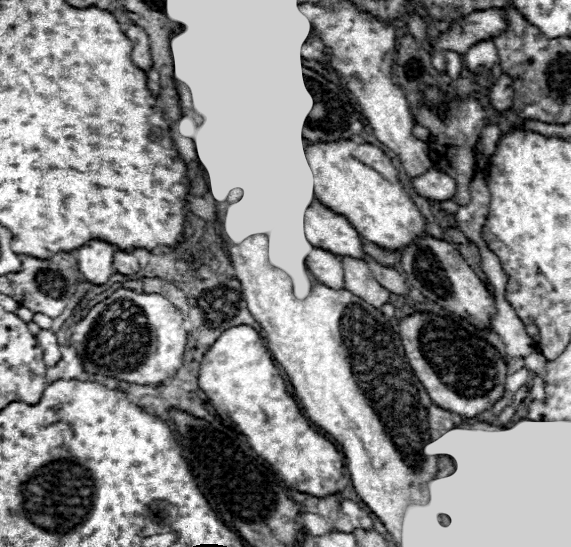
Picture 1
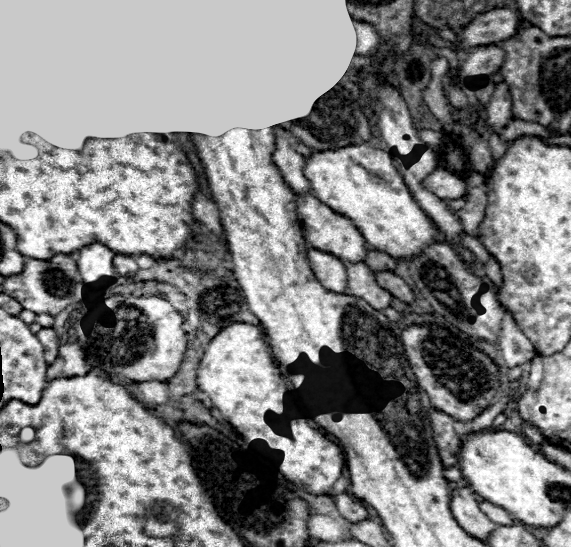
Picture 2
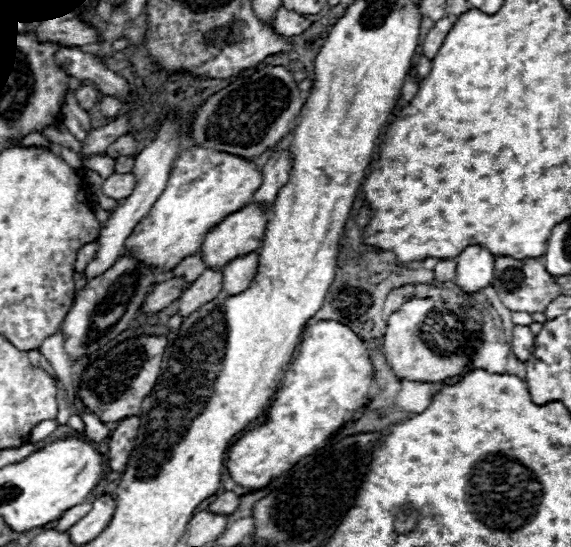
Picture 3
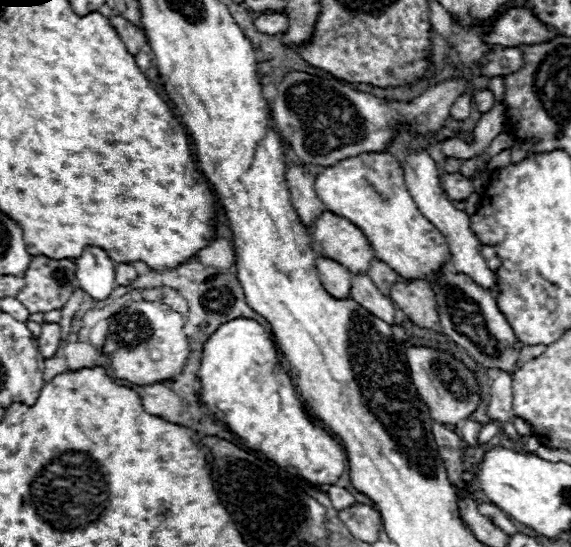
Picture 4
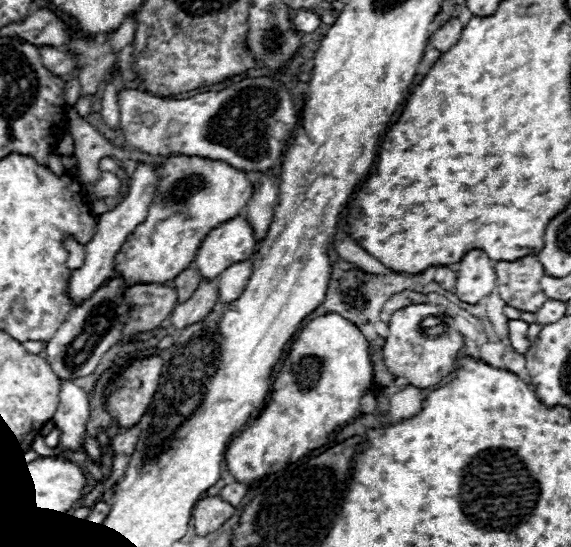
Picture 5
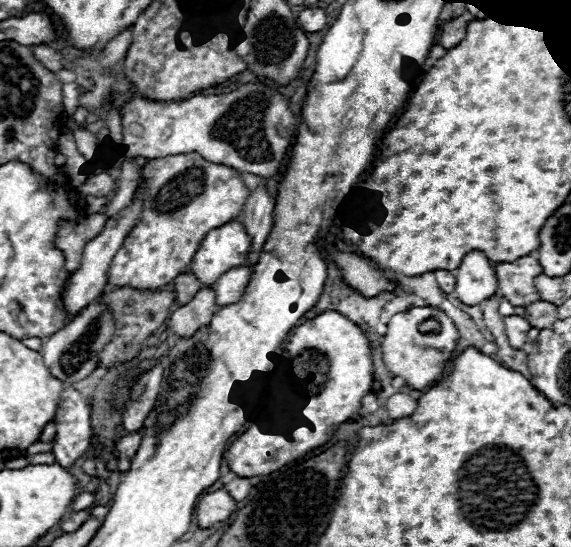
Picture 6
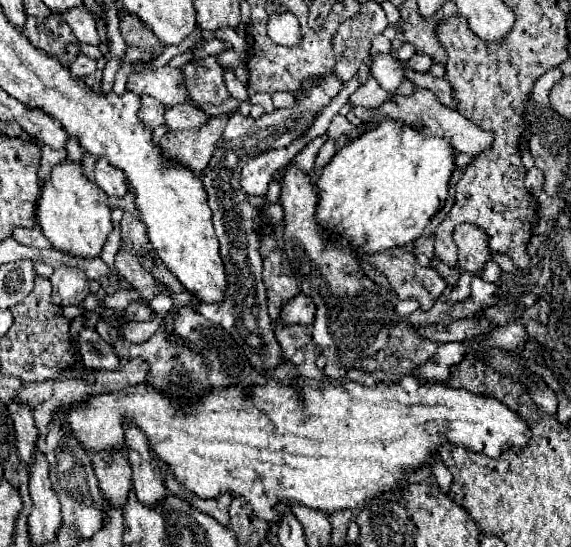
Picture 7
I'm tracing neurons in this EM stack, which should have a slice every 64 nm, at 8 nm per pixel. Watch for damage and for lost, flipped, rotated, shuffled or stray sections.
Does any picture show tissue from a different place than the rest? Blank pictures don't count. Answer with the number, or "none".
7

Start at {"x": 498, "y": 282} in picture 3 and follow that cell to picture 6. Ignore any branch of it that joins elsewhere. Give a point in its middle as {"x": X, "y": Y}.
{"x": 515, "y": 279}

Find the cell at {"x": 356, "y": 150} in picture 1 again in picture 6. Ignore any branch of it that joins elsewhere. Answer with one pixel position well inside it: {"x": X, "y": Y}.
{"x": 183, "y": 196}

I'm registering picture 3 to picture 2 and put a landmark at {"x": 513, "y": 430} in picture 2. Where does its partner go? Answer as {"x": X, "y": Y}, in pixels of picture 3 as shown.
{"x": 57, "y": 430}

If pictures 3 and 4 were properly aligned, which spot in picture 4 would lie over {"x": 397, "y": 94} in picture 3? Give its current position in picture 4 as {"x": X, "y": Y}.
{"x": 173, "y": 94}

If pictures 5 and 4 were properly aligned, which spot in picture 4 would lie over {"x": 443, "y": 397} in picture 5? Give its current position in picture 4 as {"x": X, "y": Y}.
{"x": 127, "y": 397}

